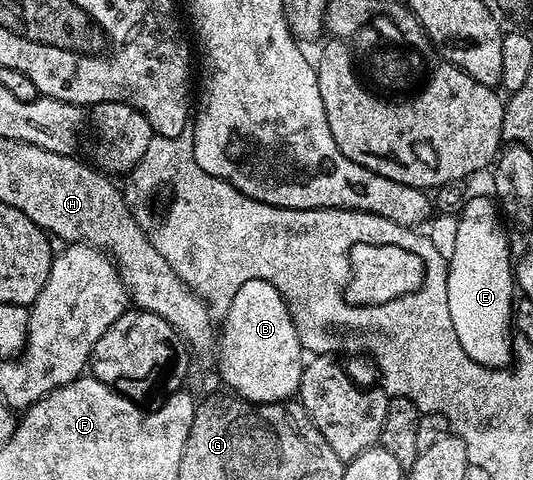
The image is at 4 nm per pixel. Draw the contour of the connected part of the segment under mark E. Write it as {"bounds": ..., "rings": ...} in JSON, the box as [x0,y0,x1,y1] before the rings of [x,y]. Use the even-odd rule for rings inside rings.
{"bounds":[447,195,517,368],"rings":[[[470,195],[459,213],[453,256],[447,260],[448,309],[459,346],[467,350],[469,358],[488,368],[509,368],[514,361],[512,313],[517,287],[510,237],[504,227],[494,197]]]}

